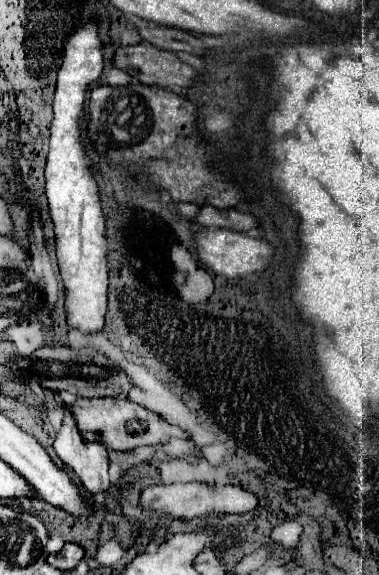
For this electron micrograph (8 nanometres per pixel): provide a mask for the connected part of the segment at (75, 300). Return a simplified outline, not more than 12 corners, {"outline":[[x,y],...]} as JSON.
{"outline":[[88,19],[64,49],[46,195],[66,321],[102,331],[106,217],[80,137],[104,43]]}

